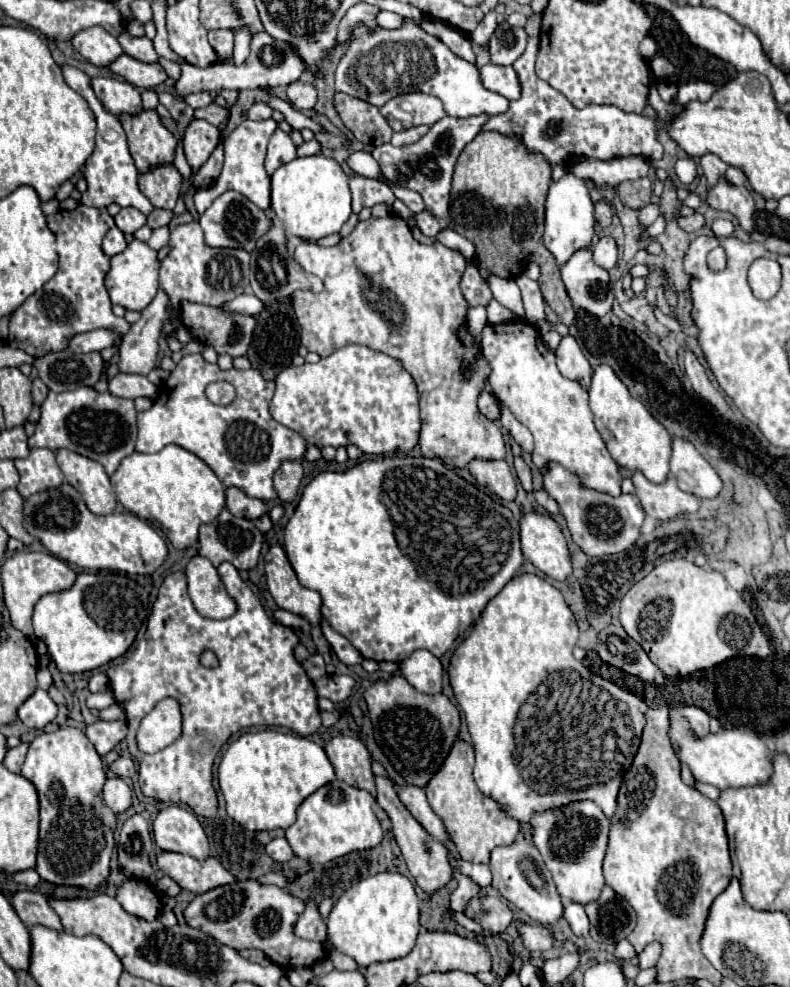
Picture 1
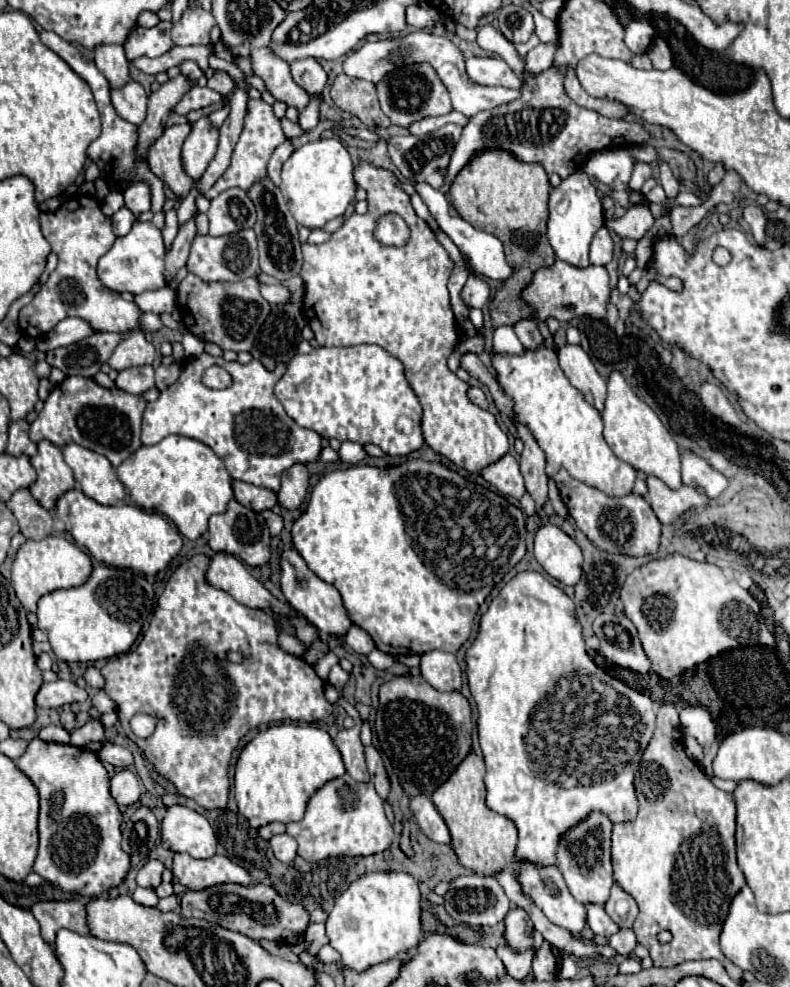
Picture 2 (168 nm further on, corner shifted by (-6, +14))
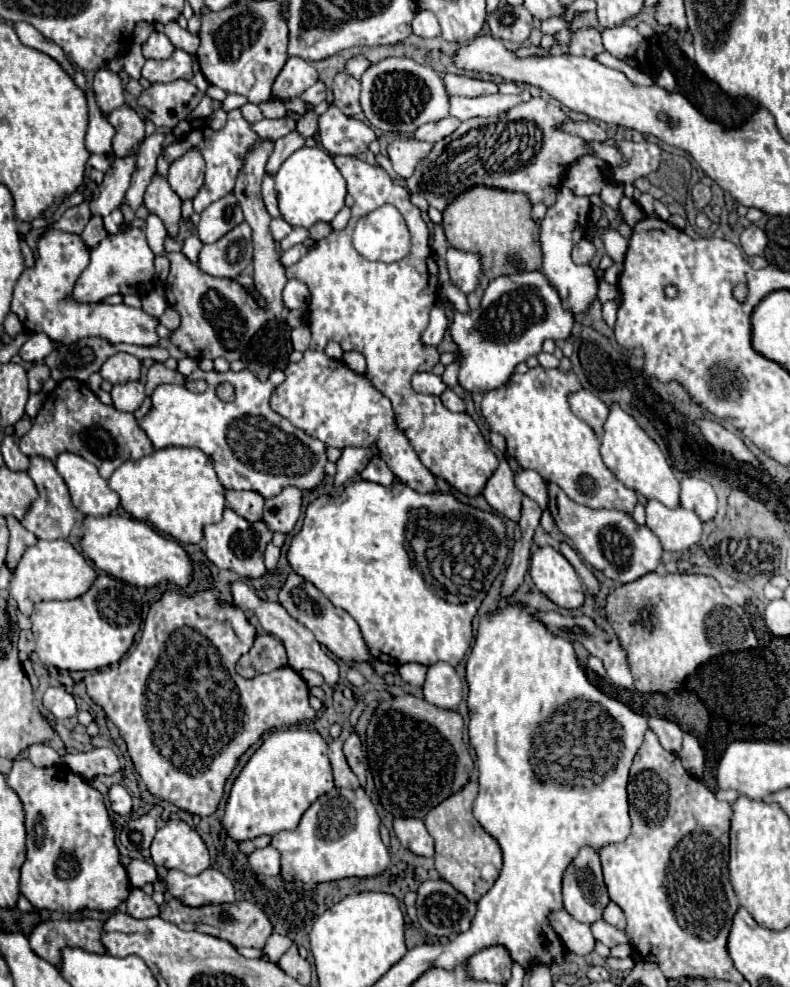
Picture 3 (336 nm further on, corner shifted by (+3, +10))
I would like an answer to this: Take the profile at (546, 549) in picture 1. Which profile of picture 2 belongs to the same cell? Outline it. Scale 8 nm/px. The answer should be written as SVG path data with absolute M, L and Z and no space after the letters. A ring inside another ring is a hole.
M553 524L537 530L535 558L551 578L565 586L575 586L583 576L583 554L579 546Z

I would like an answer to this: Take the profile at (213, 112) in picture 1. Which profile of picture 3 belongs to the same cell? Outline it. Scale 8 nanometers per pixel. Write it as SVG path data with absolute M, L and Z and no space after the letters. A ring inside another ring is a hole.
M174 80L168 84L152 84L138 96L142 114L156 126L174 128L178 122L198 106L204 92L188 80Z

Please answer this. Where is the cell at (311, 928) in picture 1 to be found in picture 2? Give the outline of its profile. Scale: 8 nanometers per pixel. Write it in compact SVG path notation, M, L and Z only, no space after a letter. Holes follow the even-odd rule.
M311 924L305 932L305 950L315 956L323 944L327 944L325 924Z

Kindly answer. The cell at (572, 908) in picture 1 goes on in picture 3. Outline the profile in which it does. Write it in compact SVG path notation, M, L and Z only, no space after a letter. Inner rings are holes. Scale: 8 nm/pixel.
M596 920L596 922L592 922L592 924L590 924L590 930L592 930L592 936L594 936L598 942L606 944L608 948L612 948L612 946L616 946L616 944L630 942L628 936L626 936L622 930L610 926L610 924L604 922L604 920Z

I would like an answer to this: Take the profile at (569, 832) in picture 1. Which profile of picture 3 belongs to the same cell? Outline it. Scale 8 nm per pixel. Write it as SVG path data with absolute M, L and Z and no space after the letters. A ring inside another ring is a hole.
M582 846L568 864L562 880L562 894L564 894L564 908L584 924L602 918L602 910L608 904L606 884L602 880L600 856L598 850L592 846Z

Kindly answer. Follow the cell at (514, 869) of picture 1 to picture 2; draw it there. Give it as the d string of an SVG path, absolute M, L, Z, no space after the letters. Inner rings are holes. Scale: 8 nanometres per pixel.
M513 860L509 868L519 872L519 882L523 890L533 898L533 902L549 918L549 922L569 930L571 934L579 934L587 926L587 910L569 894L569 888L565 886L565 880L557 866L547 866L545 870L537 870L537 866L517 866L517 862Z

